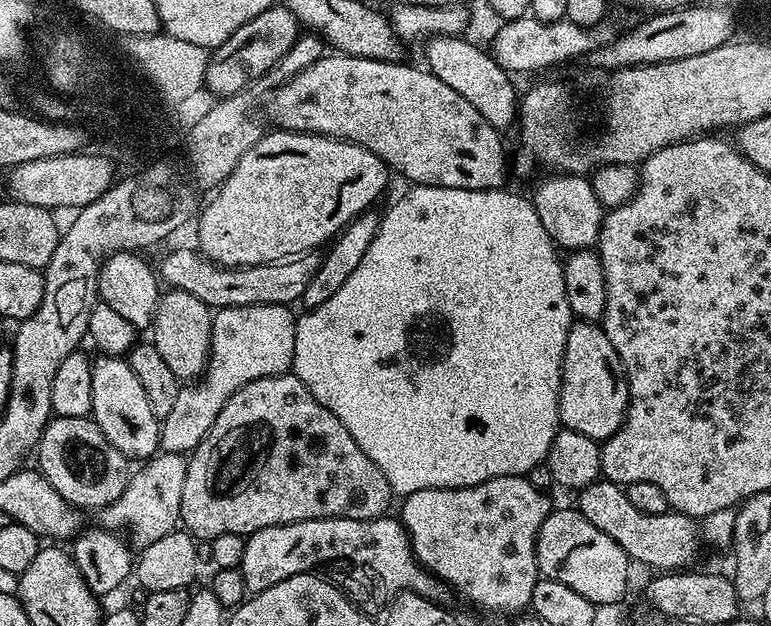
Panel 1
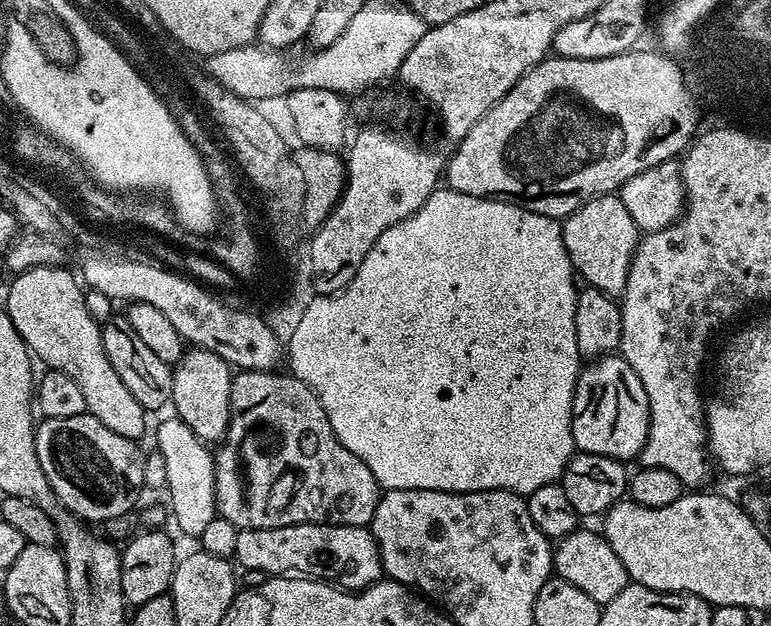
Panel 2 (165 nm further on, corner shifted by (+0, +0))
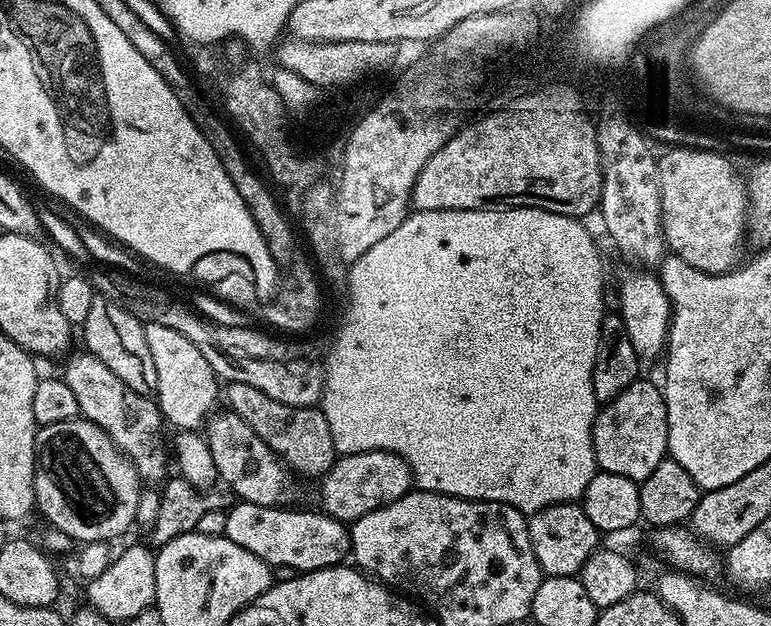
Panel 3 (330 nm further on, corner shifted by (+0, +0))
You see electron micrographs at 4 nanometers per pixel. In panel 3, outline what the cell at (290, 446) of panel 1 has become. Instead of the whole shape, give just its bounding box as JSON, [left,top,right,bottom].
[226,383,338,477]

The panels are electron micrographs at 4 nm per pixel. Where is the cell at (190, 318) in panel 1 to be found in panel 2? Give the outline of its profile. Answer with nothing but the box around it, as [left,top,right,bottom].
[171,346,233,442]

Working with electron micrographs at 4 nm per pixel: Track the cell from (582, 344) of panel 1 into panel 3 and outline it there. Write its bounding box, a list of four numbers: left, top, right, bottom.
[592,378,669,482]

